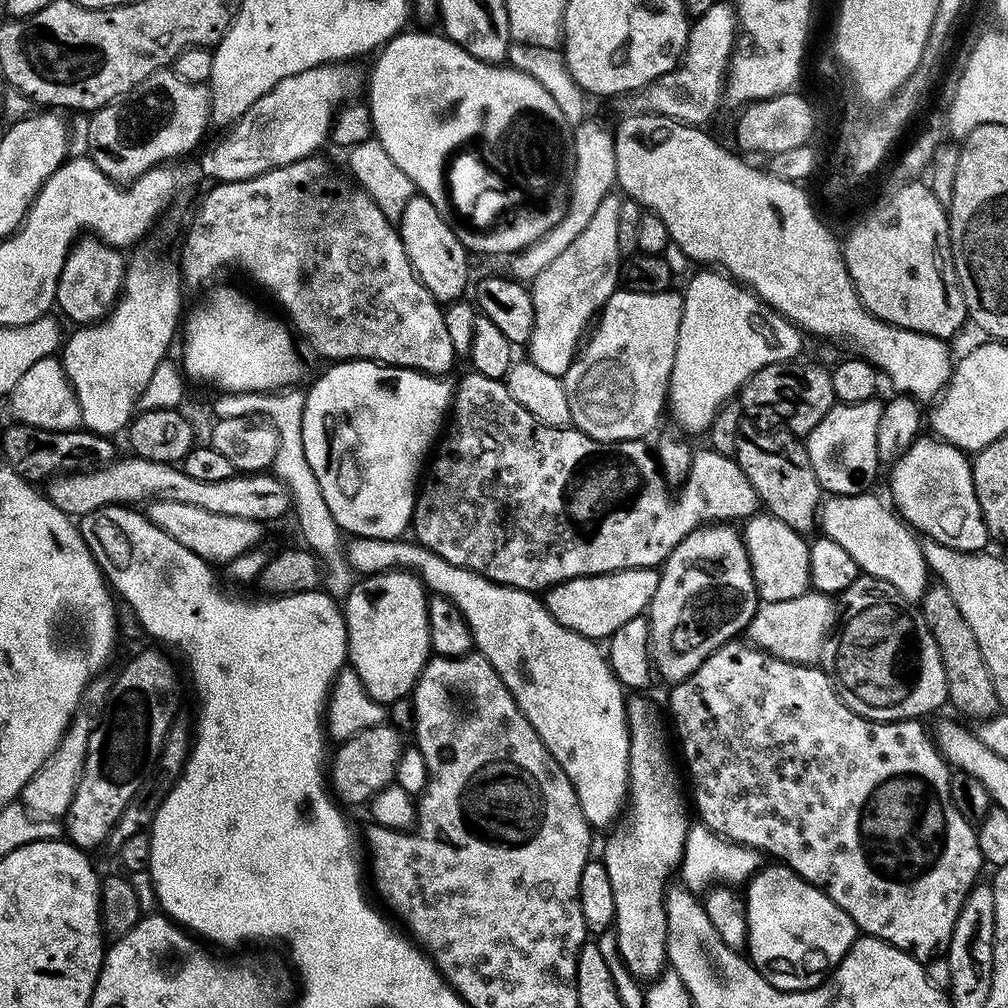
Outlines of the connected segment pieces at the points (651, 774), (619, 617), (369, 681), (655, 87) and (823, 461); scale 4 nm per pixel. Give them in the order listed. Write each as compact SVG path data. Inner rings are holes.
M636 694L636 696L627 701L626 707L628 710L628 741L630 742L630 758L628 759L628 799L627 803L630 805L630 812L632 808L632 821L629 824L621 823L619 827L615 829L616 833L609 838L604 844L604 853L602 853L602 859L606 866L606 874L610 874L610 886L614 890L614 914L616 919L614 921L614 931L616 934L616 941L618 942L618 950L620 951L620 957L622 962L626 962L626 969L630 974L640 982L651 982L661 975L666 968L666 957L668 954L668 919L666 918L666 912L664 910L664 898L666 895L666 885L669 883L668 875L673 875L674 869L679 865L680 861L684 859L684 843L688 837L688 830L690 827L690 819L688 820L688 812L690 816L690 808L686 803L686 792L680 789L680 780L682 784L682 776L676 773L676 764L672 761L672 752L668 749L668 740L670 744L670 736L664 733L664 724L660 721L658 713L652 709L652 704L648 700L643 700L643 695Z
M627 568L601 576L579 576L554 585L543 593L542 599L548 613L563 628L582 634L587 640L600 642L626 626L630 618L645 615L649 602L654 598L654 590L658 590L659 577L660 572L656 568Z
M407 570L365 575L346 597L342 611L344 624L348 628L347 663L356 671L358 678L362 678L362 686L366 686L366 690L379 704L391 706L395 700L400 700L403 696L405 699L430 659L432 643L428 625L428 597L429 593L420 577Z
M717 2L706 10L706 14L695 17L688 29L688 45L684 48L684 54L677 67L670 69L643 89L644 104L649 113L658 116L668 116L671 120L680 120L683 124L693 126L707 125L707 120L716 112L720 100L722 104L722 89L726 83L726 77L732 63L732 49L738 35L738 17L735 7L731 3Z
M873 398L861 404L832 405L832 409L810 430L806 447L810 466L821 489L834 496L858 496L869 491L876 480L876 471L882 468L878 458L878 418L882 418L884 404Z

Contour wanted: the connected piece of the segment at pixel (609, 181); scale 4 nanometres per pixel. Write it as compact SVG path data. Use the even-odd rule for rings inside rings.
M585 118L575 125L572 134L572 154L574 163L572 165L572 186L568 196L568 209L565 210L563 218L538 242L534 242L529 248L515 253L507 261L507 271L515 279L521 282L531 282L536 279L586 226L590 226L590 218L594 218L594 213L598 211L598 205L602 203L602 198L606 198L617 187L616 183L616 155L614 154L614 132L611 127L603 128L596 120ZM512 260L512 261L511 261Z

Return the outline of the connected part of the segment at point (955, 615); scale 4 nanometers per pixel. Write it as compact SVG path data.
M933 583L924 591L924 597L918 601L918 607L925 622L928 623L930 634L934 634L934 642L938 642L940 647L942 666L946 666L946 682L948 683L948 698L951 707L956 707L958 711L965 712L968 716L980 716L979 718L991 718L997 715L1001 711L1002 705L994 690L992 675L982 658L982 650L978 650L978 638L974 638L974 630L970 630L966 618L962 618L962 610L958 610L958 605L954 602L950 590L946 590L943 583Z

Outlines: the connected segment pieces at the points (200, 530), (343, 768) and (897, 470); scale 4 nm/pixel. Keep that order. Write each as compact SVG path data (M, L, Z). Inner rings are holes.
M153 500L147 505L146 515L150 522L154 522L154 526L170 534L170 538L186 546L186 550L198 554L203 560L216 566L223 566L246 550L257 547L264 536L263 530L260 529L263 528L261 521L214 514L210 510L202 510L202 506L190 506L186 502Z
M385 722L362 730L349 740L343 741L336 753L330 756L330 788L341 805L367 805L386 785L396 779L396 767L400 753L404 751L405 741L400 741L400 732Z
M921 435L912 443L910 450L891 465L890 472L891 503L905 524L936 543L959 552L983 552L989 547L988 527L974 494L972 465L959 448L935 435Z

